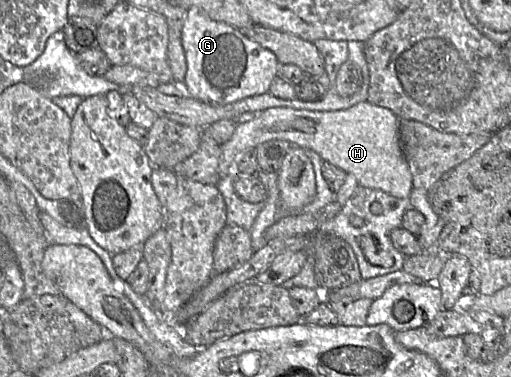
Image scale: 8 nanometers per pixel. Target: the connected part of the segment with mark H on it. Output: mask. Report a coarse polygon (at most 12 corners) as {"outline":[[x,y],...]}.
{"outline":[[369,102],[268,108],[221,145],[219,174],[269,140],[408,198],[400,118]]}

